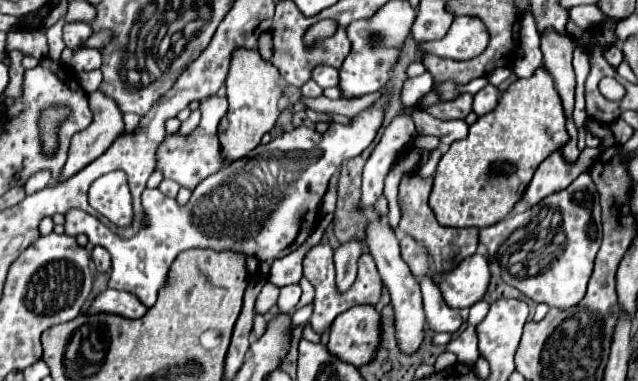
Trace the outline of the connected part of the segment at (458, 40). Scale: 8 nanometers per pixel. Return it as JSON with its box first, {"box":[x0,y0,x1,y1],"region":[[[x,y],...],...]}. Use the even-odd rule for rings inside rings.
{"box":[416,17,490,61],"region":[[[456,17],[444,39],[418,45],[416,59],[422,61],[428,53],[432,53],[446,59],[468,61],[478,57],[486,49],[488,39],[490,39],[490,33],[486,31],[486,25],[482,23],[482,19]]]}

